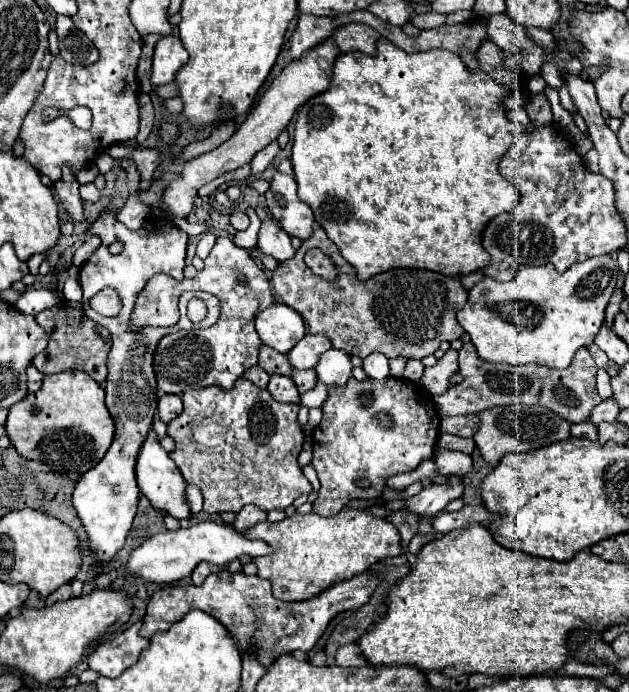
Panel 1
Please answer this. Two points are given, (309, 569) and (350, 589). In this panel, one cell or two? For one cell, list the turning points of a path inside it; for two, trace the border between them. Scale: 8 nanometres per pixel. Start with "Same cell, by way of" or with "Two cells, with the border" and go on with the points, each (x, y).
Two cells, with the border (309, 600), (314, 598), (314, 596), (318, 596), (321, 591), (329, 589), (332, 584), (350, 580), (350, 578), (354, 578), (354, 576), (367, 571)

